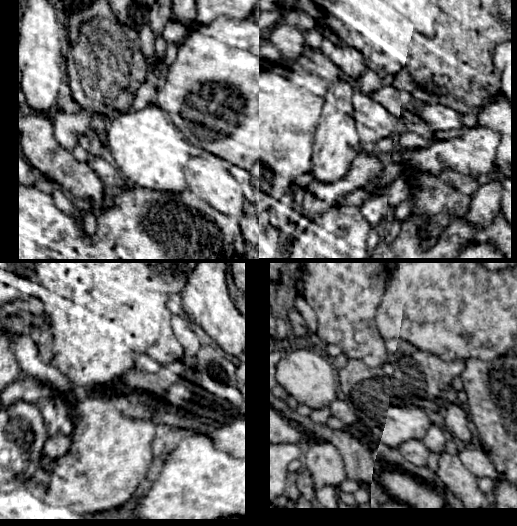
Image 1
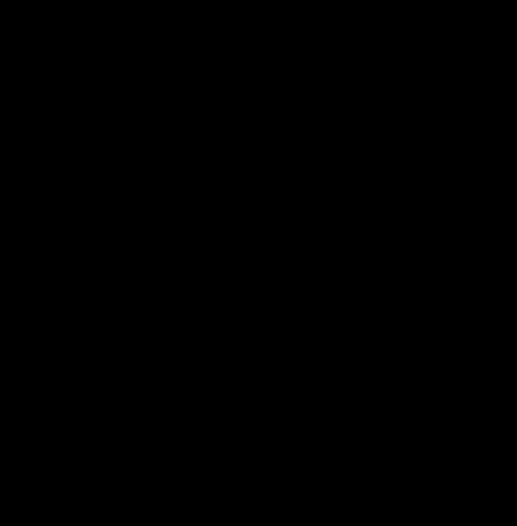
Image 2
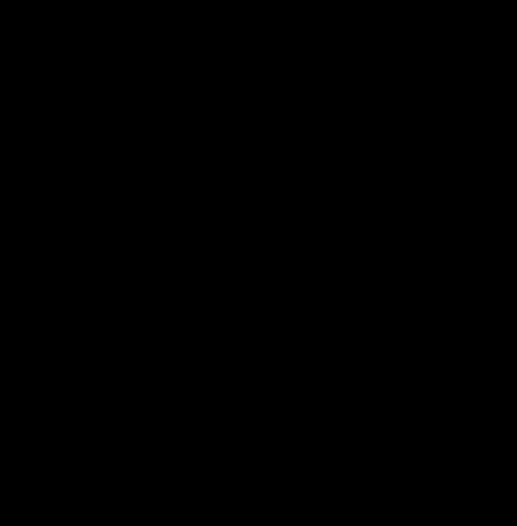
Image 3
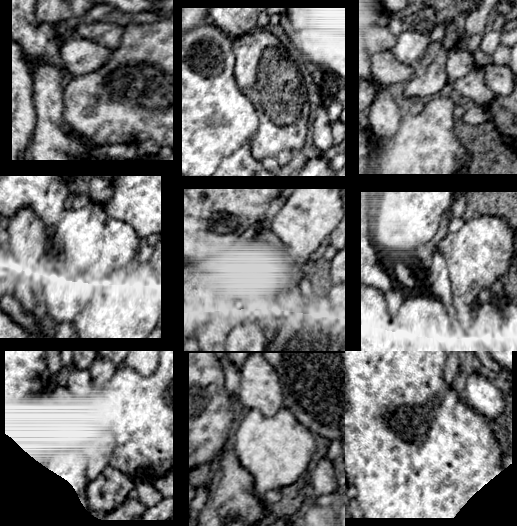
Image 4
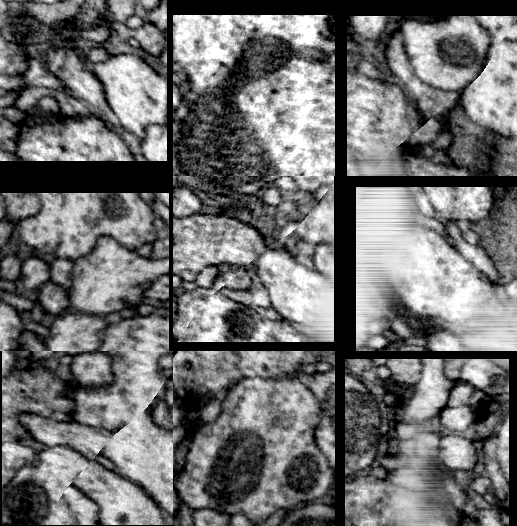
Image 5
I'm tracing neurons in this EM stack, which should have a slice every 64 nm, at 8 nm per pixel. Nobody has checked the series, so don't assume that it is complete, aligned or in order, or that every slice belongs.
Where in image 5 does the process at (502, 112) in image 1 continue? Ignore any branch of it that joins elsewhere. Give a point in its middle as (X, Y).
(126, 508)

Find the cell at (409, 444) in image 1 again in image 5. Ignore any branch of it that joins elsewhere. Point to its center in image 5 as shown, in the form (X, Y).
(458, 419)

